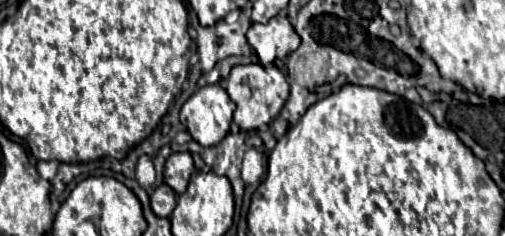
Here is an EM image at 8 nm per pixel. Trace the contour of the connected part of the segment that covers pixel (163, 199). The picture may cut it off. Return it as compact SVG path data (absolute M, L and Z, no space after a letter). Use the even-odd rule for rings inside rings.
M160 185L154 189L154 193L150 195L150 203L152 203L152 211L158 217L168 217L176 205L176 193L168 187L168 185Z

